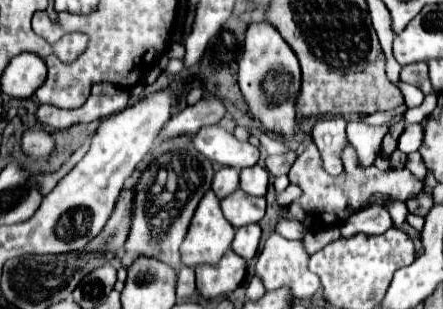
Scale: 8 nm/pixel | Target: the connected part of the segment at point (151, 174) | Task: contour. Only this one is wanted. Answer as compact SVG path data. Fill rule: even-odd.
M197 149L171 151L167 155L161 155L157 161L149 165L145 175L141 175L137 183L133 227L131 227L131 233L125 245L125 257L123 257L125 267L129 267L139 255L149 255L171 265L173 269L179 269L181 265L179 245L189 229L191 217L201 197L211 189L213 173L215 171L211 161L207 157L201 157Z

